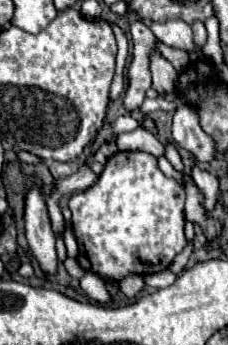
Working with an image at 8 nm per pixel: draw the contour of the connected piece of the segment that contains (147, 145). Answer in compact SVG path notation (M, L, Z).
M137 128L133 132L121 134L117 138L117 148L121 152L125 152L125 150L131 150L131 152L141 150L141 152L149 152L153 156L163 156L163 152L165 152L161 142L153 144L153 134L149 130L145 130L145 128Z

